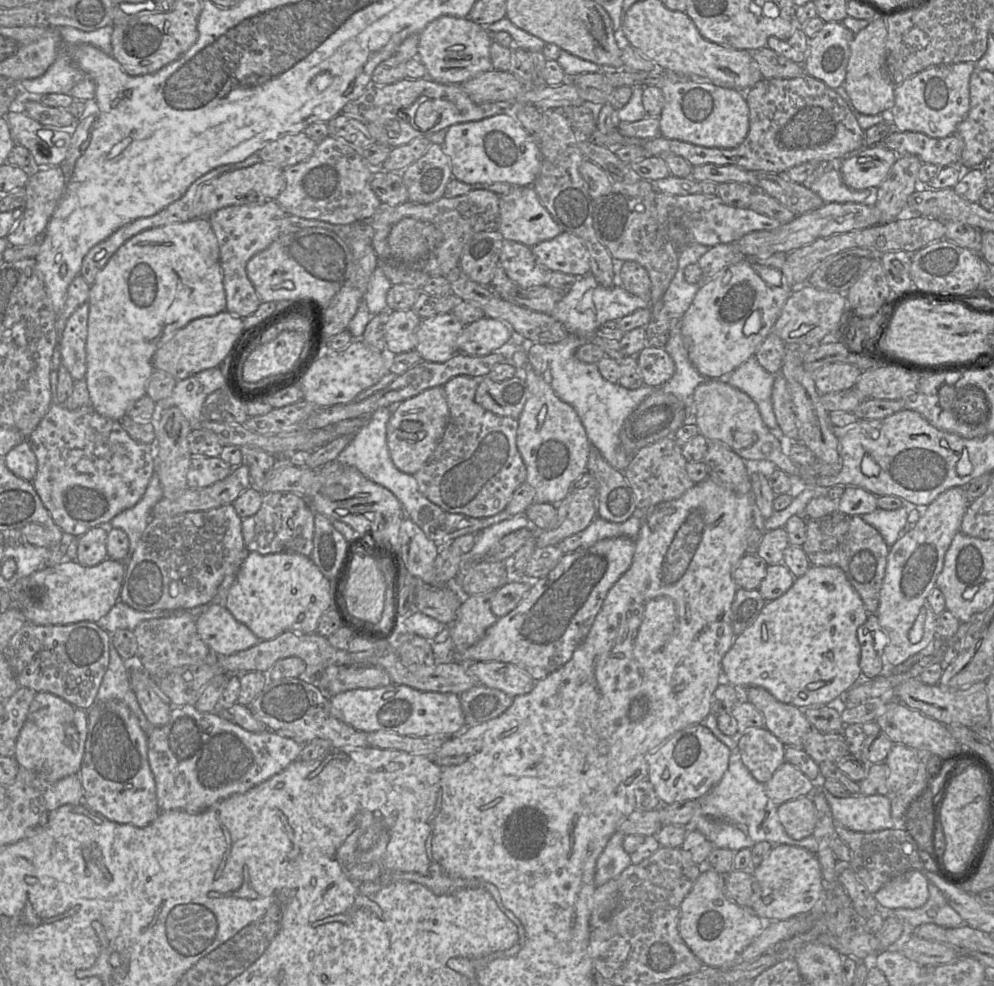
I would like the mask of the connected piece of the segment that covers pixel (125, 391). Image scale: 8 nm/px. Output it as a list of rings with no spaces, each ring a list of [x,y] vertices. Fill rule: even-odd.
[[[197,217],[187,222],[176,222],[142,231],[126,241],[98,272],[90,286],[88,297],[88,332],[86,339],[86,385],[90,405],[103,417],[119,421],[127,409],[139,398],[146,395],[148,380],[154,371],[153,356],[161,344],[168,341],[179,329],[201,317],[215,316],[226,310],[226,295],[222,281],[222,269],[217,238],[208,217]]]

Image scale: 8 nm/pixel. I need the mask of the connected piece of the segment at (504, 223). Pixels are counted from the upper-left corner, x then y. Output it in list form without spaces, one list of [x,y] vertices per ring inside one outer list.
[[[517,186],[509,193],[500,196],[499,213],[497,230],[503,238],[522,243],[531,248],[543,241],[553,239],[563,232],[551,214],[542,205],[533,186]]]

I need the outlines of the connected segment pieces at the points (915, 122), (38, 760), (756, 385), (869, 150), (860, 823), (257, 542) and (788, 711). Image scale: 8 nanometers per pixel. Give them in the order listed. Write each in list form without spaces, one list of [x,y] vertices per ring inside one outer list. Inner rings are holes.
[[[976,62],[938,64],[895,85],[894,105],[889,111],[893,128],[921,132],[932,138],[944,138],[955,133],[969,111],[969,81],[975,68]]]
[[[36,692],[16,741],[14,758],[20,767],[48,782],[79,774],[88,733],[87,712],[49,693]]]
[[[752,356],[736,368],[731,374],[725,378],[716,378],[726,381],[729,385],[746,393],[757,405],[761,418],[764,424],[769,428],[777,428],[776,417],[773,411],[772,404],[772,389],[775,380],[775,375],[767,372],[758,362],[758,360]]]
[[[880,144],[863,147],[839,162],[843,182],[853,190],[878,187],[886,178],[898,155]]]
[[[823,791],[835,822],[855,832],[872,833],[896,826],[891,817],[890,795],[850,795],[846,798]]]
[[[295,492],[263,494],[260,509],[242,519],[242,536],[248,552],[261,555],[272,553],[299,553],[310,557],[313,550],[314,515],[307,499]]]
[[[756,686],[743,688],[742,698],[762,713],[765,728],[786,747],[802,748],[804,737],[812,729],[802,709],[782,703],[766,689]]]

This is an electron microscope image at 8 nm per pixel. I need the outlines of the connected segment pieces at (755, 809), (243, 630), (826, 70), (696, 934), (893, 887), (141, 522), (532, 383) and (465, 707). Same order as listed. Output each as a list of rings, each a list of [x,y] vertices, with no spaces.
[[[710,712],[706,719],[702,722],[722,743],[730,749],[729,765],[724,773],[722,779],[703,797],[698,799],[700,807],[694,814],[691,822],[690,829],[696,829],[701,832],[715,848],[726,848],[737,852],[743,848],[751,849],[755,844],[767,841],[773,845],[791,844],[805,848],[815,854],[818,851],[818,842],[813,835],[802,840],[795,840],[791,838],[785,831],[778,816],[778,806],[767,810],[769,797],[766,794],[765,784],[758,782],[748,768],[744,765],[740,751],[738,749],[737,738],[723,734],[717,725],[717,715]]]
[[[210,604],[207,610],[196,618],[196,628],[212,655],[216,656],[229,656],[247,650],[260,641],[247,626],[238,622],[228,609],[217,604]]]
[[[825,22],[823,27],[808,39],[808,52],[803,63],[805,73],[833,89],[843,84],[850,57],[850,43],[854,35],[842,22]]]
[[[703,866],[692,889],[680,905],[679,934],[705,966],[732,962],[760,934],[765,922],[749,908],[731,902],[724,894],[724,875]]]
[[[908,870],[882,886],[874,895],[880,910],[917,909],[929,898],[929,881],[918,870]]]
[[[154,471],[141,499],[133,507],[118,513],[110,521],[111,527],[123,530],[128,536],[129,551],[125,560],[126,569],[128,560],[135,551],[137,544],[150,521],[152,508],[162,498],[163,491],[160,480],[157,473]]]
[[[529,361],[521,371],[528,388],[528,398],[518,418],[517,447],[527,469],[526,482],[535,490],[536,503],[560,503],[571,486],[587,471],[591,443],[576,410],[561,400],[554,392],[547,377],[537,374]]]
[[[476,685],[461,693],[459,697],[466,727],[500,716],[512,705],[514,698],[501,690],[484,685]]]

